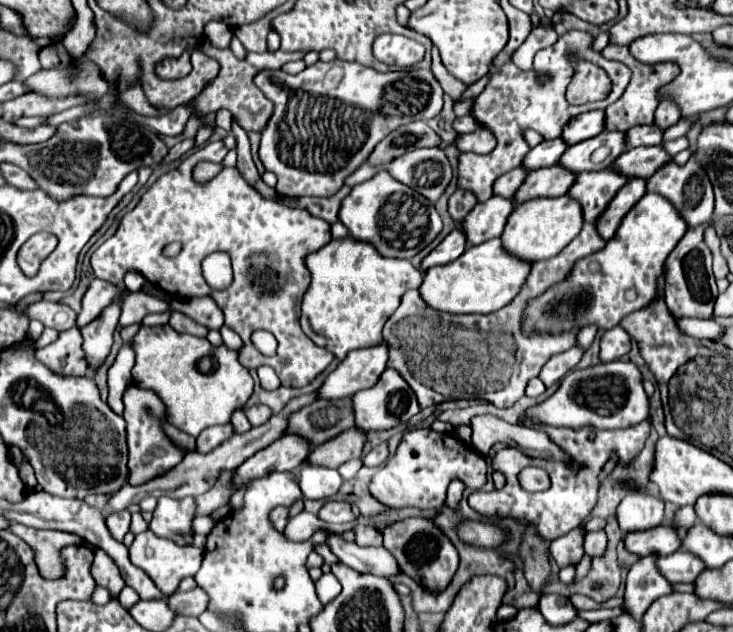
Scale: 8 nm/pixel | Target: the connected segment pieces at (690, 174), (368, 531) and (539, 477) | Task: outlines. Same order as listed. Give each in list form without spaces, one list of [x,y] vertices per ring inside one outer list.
[[[688,160],[684,166],[678,166],[674,162],[666,162],[664,166],[660,166],[646,180],[646,190],[648,192],[662,194],[670,204],[674,204],[674,208],[678,210],[678,214],[682,214],[682,218],[686,218],[688,228],[694,228],[694,226],[710,224],[712,222],[712,216],[714,216],[712,184],[710,184],[706,172],[694,160]]]
[[[359,525],[353,531],[355,542],[359,545],[381,546],[383,544],[383,535],[371,526]]]
[[[526,466],[518,474],[518,480],[520,480],[520,486],[528,492],[540,492],[540,490],[546,490],[550,486],[548,474],[542,468],[532,468],[532,466]]]

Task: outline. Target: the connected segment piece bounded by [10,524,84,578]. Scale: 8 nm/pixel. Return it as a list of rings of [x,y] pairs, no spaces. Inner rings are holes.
[[[14,524],[10,528],[16,536],[20,536],[22,540],[30,542],[30,546],[36,550],[36,564],[38,570],[44,578],[58,578],[64,570],[62,570],[62,562],[60,562],[60,548],[68,546],[68,544],[82,544],[84,540],[76,534],[68,534],[68,532],[56,532],[56,530],[34,530],[34,528],[26,528],[20,524]]]

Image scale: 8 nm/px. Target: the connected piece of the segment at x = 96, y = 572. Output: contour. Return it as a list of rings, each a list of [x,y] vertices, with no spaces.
[[[96,550],[96,558],[94,558],[94,564],[92,564],[92,576],[98,578],[96,582],[100,586],[106,586],[112,594],[116,594],[114,582],[122,582],[118,566],[114,566],[114,560],[104,550]]]

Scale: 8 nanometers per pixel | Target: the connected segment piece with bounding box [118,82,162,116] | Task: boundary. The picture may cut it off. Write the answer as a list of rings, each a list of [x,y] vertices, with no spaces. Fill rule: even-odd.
[[[136,82],[136,84],[133,84],[128,89],[128,92],[120,92],[118,96],[120,96],[120,100],[126,102],[126,106],[130,106],[136,114],[142,114],[142,116],[160,116],[162,112],[156,110],[154,106],[150,106],[143,93],[142,87]]]

